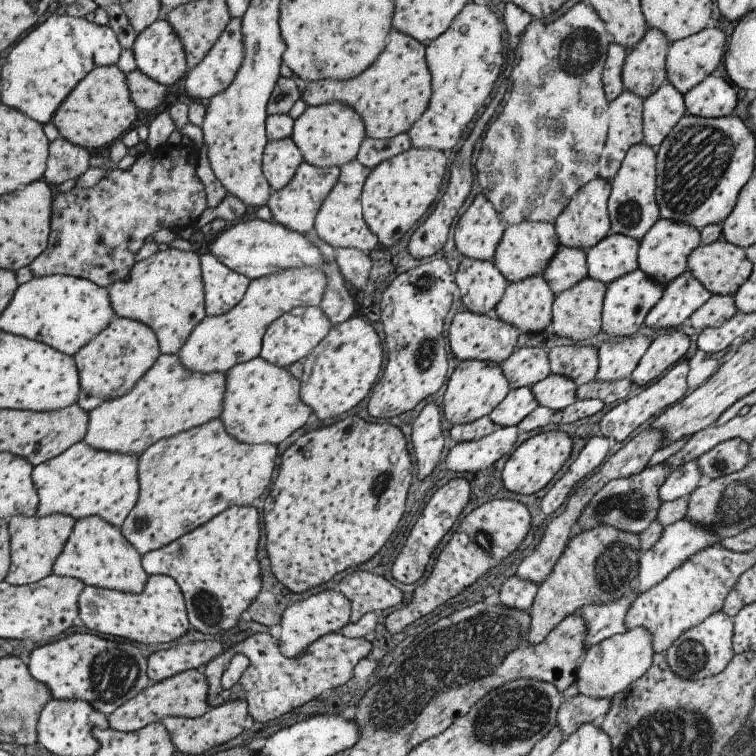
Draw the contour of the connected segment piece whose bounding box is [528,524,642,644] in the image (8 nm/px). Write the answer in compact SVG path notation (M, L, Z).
M600 524L574 535L552 573L538 588L529 611L528 642L540 644L564 618L580 612L584 606L612 604L631 594L637 581L641 554L638 535L622 532L614 526Z

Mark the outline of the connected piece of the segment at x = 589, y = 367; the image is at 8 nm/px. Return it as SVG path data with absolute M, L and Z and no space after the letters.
M556 346L547 352L551 373L567 377L581 387L598 374L598 349L594 346Z

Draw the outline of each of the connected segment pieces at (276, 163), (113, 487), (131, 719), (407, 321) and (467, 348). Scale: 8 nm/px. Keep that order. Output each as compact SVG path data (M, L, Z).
M290 114L268 116L265 130L267 146L263 152L262 171L271 191L278 192L294 178L303 157L291 140L295 121Z
M83 441L74 444L61 455L34 467L32 481L39 497L36 515L63 514L75 521L100 516L121 529L139 500L138 460L138 455L99 451Z
M198 669L180 672L167 680L152 683L137 696L125 702L122 707L107 716L109 729L122 732L135 732L151 723L162 721L165 717L197 718L209 710L207 704L208 682Z
M445 258L432 260L422 266L416 266L407 272L396 276L382 295L381 324L386 335L386 368L382 378L374 384L370 392L368 413L372 418L392 418L402 412L416 408L422 400L436 394L448 376L448 354L446 352L446 338L444 338L444 320L454 302L454 291L457 285L450 265Z
M464 310L454 316L448 328L448 334L452 352L458 360L490 360L494 363L502 363L517 349L516 344L520 332L493 314L475 314Z

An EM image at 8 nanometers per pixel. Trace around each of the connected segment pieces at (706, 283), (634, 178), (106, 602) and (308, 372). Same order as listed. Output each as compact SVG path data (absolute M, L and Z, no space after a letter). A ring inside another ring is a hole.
M725 239L716 240L708 245L700 245L688 258L689 272L712 295L734 295L752 274L753 265L746 257L745 250L735 246Z
M644 143L636 144L626 152L618 173L611 181L611 194L607 203L611 221L609 234L622 234L642 241L654 224L661 219L655 198L658 176L656 160L656 148Z
M148 575L143 592L130 594L86 585L78 600L79 616L88 630L102 636L126 638L132 642L168 644L192 629L184 596L176 582L166 575Z
M351 317L333 326L328 335L303 362L300 399L313 412L314 419L338 418L356 408L378 380L382 370L382 344L376 330L364 318Z

